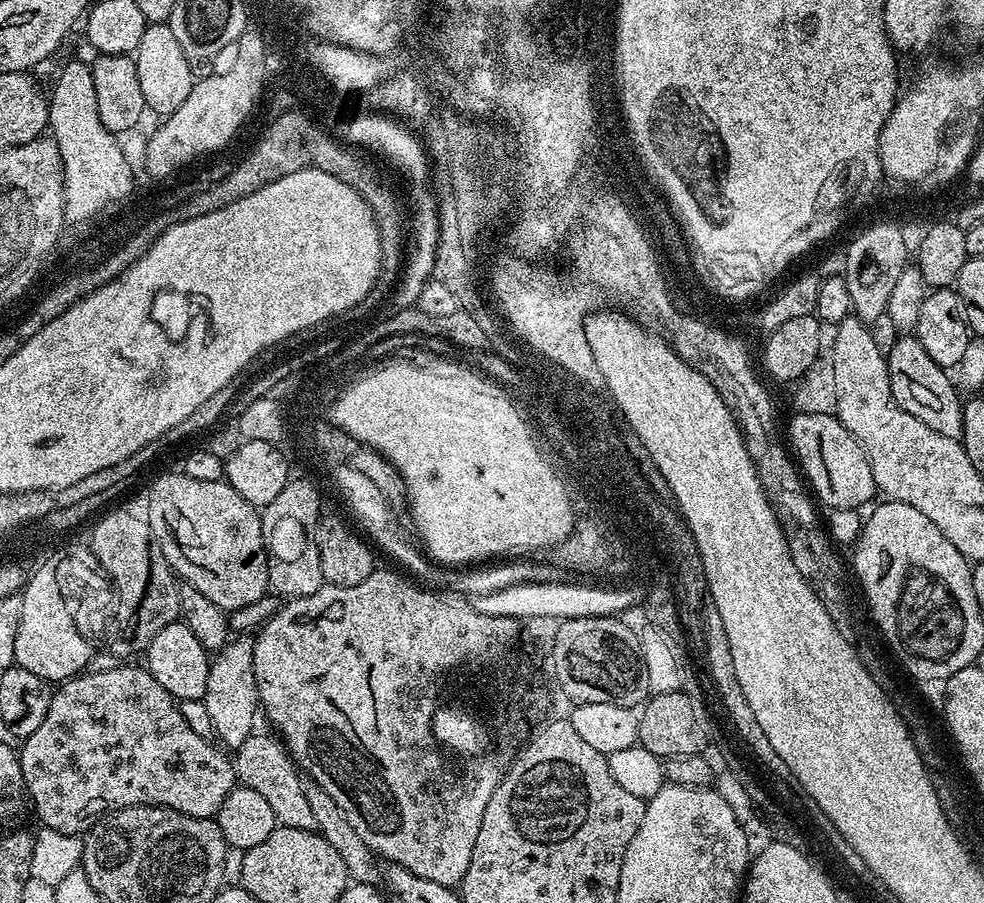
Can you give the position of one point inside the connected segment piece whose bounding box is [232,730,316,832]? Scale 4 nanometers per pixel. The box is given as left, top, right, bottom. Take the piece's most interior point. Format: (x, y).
(262, 763)

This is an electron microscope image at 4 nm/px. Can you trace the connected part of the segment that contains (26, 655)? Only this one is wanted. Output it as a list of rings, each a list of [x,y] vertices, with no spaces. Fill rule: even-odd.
[[[32,572],[22,589],[22,622],[18,622],[18,638],[14,642],[15,667],[30,670],[30,674],[38,674],[38,678],[49,682],[63,682],[81,675],[89,667],[94,656],[92,648],[93,641],[73,631],[64,604],[56,596],[52,576],[37,576]]]

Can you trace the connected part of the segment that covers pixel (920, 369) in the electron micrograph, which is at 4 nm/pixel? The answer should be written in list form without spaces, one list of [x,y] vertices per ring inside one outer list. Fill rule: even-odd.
[[[914,336],[899,337],[891,350],[887,351],[888,373],[891,394],[902,410],[913,414],[920,422],[948,438],[960,439],[962,400],[953,384],[951,375],[938,366]]]

